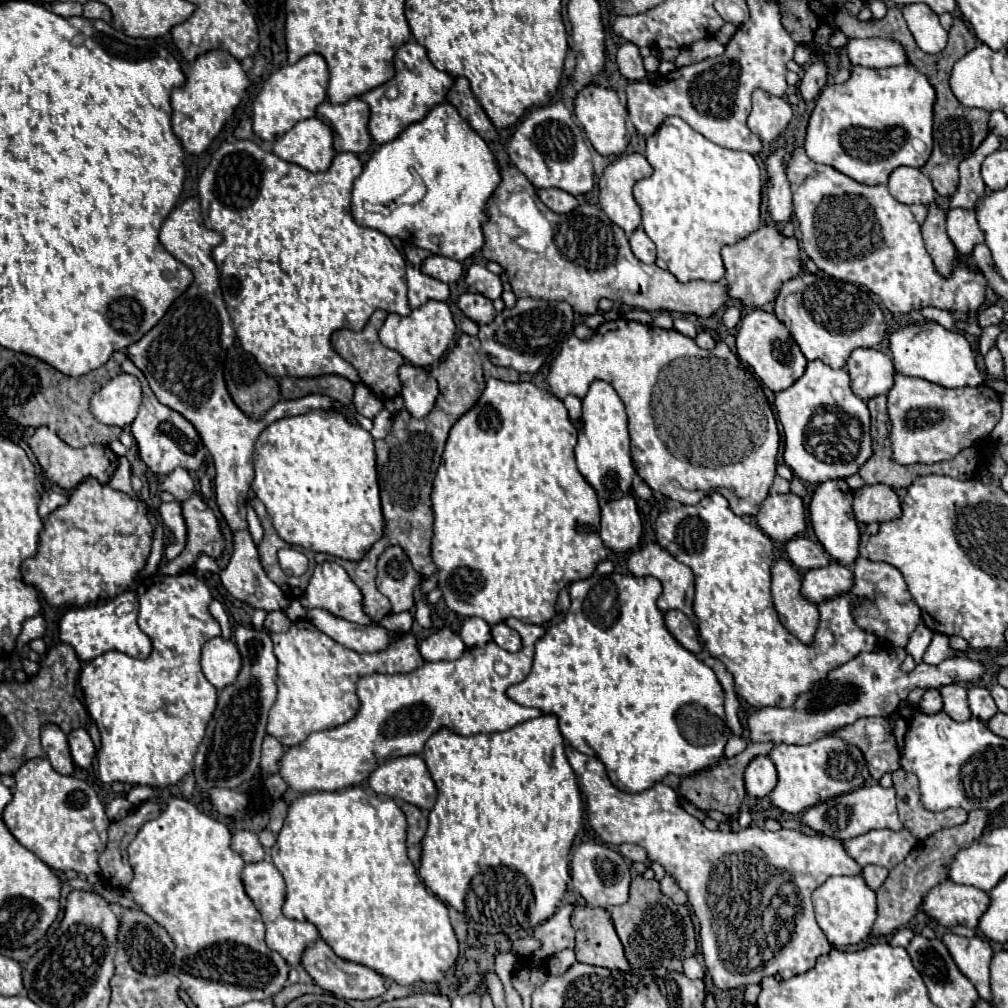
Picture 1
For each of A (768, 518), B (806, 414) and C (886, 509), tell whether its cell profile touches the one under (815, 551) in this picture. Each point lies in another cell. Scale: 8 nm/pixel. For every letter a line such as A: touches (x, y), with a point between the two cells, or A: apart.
A: touches (793, 538)
B: apart
C: apart

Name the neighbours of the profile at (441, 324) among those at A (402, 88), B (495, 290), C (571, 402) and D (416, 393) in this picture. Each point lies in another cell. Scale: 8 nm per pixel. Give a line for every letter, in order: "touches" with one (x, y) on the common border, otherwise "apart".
A: apart
B: apart
C: apart
D: touches (416, 366)

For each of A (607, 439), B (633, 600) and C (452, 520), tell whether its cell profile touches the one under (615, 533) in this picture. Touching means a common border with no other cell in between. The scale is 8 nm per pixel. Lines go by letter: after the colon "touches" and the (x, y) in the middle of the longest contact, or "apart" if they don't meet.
A: touches (616, 498)
B: apart
C: touches (599, 530)

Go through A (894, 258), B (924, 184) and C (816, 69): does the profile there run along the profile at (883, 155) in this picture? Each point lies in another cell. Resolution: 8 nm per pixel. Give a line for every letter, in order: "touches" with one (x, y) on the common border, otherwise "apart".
A: touches (840, 171)
B: touches (901, 166)
C: touches (822, 89)

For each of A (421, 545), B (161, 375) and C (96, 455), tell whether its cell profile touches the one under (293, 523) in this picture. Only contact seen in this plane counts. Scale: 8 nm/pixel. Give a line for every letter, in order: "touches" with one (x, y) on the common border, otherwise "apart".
A: touches (382, 531)
B: touches (272, 422)
C: apart

